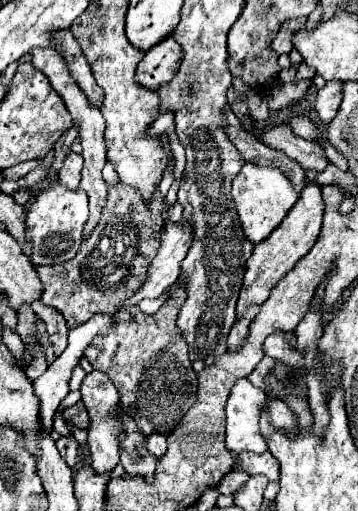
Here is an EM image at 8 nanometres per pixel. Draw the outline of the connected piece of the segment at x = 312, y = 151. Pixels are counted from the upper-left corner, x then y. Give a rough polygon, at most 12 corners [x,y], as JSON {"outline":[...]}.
{"outline":[[272,126],[262,142],[282,150],[304,170],[328,166],[324,146],[296,136],[288,126]]}

